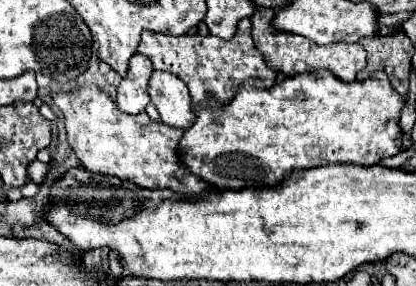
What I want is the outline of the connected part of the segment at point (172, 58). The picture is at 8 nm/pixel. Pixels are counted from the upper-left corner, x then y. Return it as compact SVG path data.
M246 17L238 23L238 31L230 41L218 39L214 35L166 35L166 33L156 33L156 31L144 31L142 41L138 51L146 57L152 59L154 69L158 71L168 71L178 75L188 91L194 103L204 101L206 97L214 95L222 103L230 101L234 97L234 91L238 89L240 83L250 83L258 89L268 89L274 85L276 71L270 71L262 59L262 53L254 47L254 41L250 37L250 27L252 21Z

